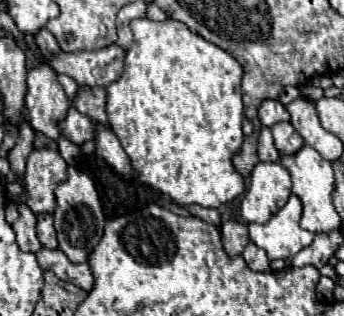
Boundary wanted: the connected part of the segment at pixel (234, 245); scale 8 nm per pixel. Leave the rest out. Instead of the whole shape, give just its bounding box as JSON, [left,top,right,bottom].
[220,220,250,256]

